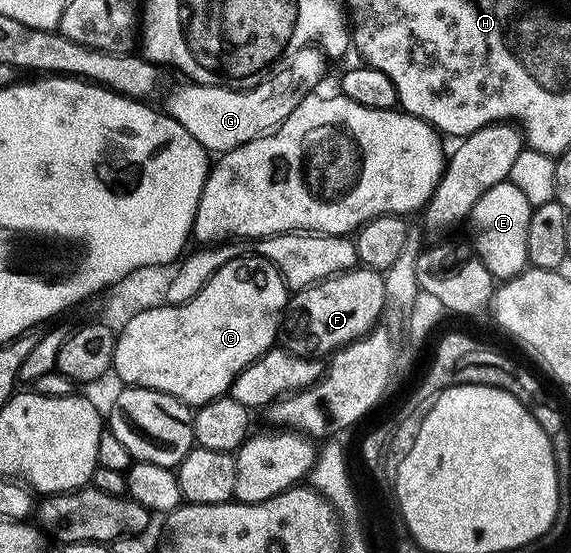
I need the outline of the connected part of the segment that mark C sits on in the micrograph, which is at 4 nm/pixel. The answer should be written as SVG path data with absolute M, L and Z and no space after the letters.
M238 257L223 265L189 303L178 307L166 305L135 317L117 335L113 371L122 379L122 384L167 393L194 409L226 398L232 392L233 382L251 364L265 358L278 346L277 330L280 327L282 330L283 316L291 298L291 289L277 266L260 257L252 258Z

